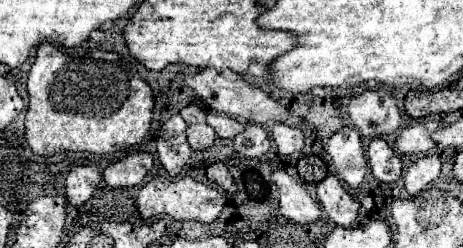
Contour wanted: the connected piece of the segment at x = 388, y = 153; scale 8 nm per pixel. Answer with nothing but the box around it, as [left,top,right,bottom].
[368,138,402,182]

